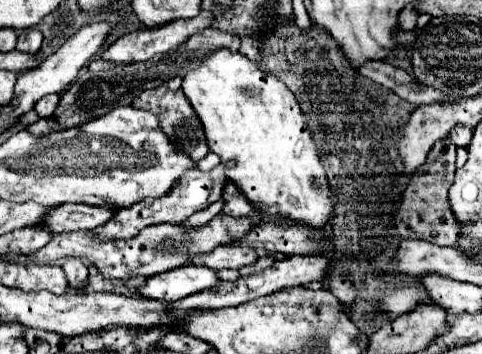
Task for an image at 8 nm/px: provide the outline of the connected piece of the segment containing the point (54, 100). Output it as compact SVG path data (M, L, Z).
M45 95L41 101L35 103L35 111L39 117L49 117L59 105L59 95Z

